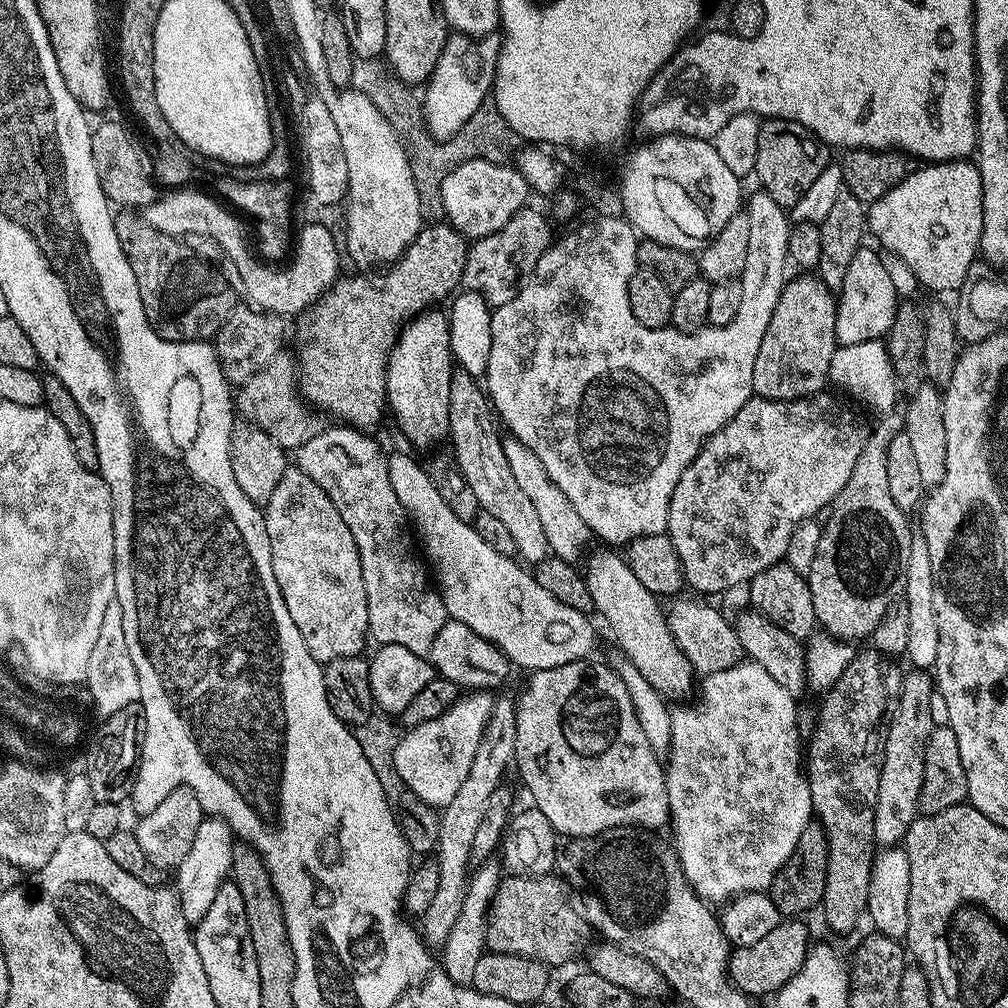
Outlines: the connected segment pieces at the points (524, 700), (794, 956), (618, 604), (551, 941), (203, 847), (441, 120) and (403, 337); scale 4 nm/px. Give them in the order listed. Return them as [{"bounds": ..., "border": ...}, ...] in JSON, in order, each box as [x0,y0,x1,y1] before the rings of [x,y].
[{"bounds":[514,659,669,838],"border":[[[591,659],[575,660],[566,662],[566,666],[554,666],[553,668],[542,668],[531,673],[528,685],[520,692],[520,697],[515,697],[516,706],[516,758],[514,761],[515,771],[520,771],[520,778],[524,782],[524,788],[532,795],[531,803],[542,814],[550,826],[561,837],[575,838],[578,836],[599,836],[605,830],[620,830],[625,824],[628,830],[660,830],[669,823],[668,814],[668,791],[664,781],[665,769],[662,767],[661,757],[646,742],[646,734],[642,731],[642,724],[638,722],[638,716],[634,710],[634,704],[630,702],[629,691],[626,684],[618,678],[615,667],[604,664],[592,664]]]},{"bounds":[728,918,810,998],"border":[[[800,918],[781,919],[770,934],[766,934],[759,942],[754,942],[754,946],[742,946],[736,948],[728,957],[728,976],[732,984],[738,990],[745,992],[749,998],[756,996],[771,997],[798,970],[802,970],[802,962],[806,962],[810,951],[808,944],[808,928]]]},{"bounds":[582,546,694,698],"border":[[[608,546],[601,547],[601,549],[601,552],[594,553],[589,558],[588,565],[582,568],[582,575],[590,590],[595,615],[600,615],[608,623],[608,628],[612,631],[617,646],[624,651],[621,652],[623,659],[629,660],[638,670],[638,674],[642,674],[642,678],[646,678],[646,682],[650,682],[650,686],[654,686],[656,692],[665,698],[686,695],[692,688],[694,669],[686,658],[686,654],[682,654],[678,642],[674,642],[674,634],[668,625],[666,608],[661,597],[646,590],[646,586],[642,586],[642,582],[638,582],[638,577],[634,575],[634,570],[630,570],[627,559],[621,553],[620,556],[616,553],[619,551]]]},{"bounds":[484,874,586,966],"border":[[[556,874],[509,875],[501,879],[500,889],[488,909],[488,925],[484,939],[487,951],[519,954],[531,960],[538,960],[545,966],[564,964],[567,960],[574,959],[584,948],[583,928],[586,928],[586,924],[581,913],[568,905],[567,894],[569,895],[561,877]]]},{"bounds":[174,816,233,926],"border":[[[208,816],[198,826],[194,842],[190,845],[190,854],[186,854],[186,858],[182,858],[182,862],[174,869],[176,875],[174,891],[180,900],[182,914],[188,919],[189,925],[195,926],[206,915],[206,910],[210,910],[218,890],[229,879],[233,847],[232,827],[219,816]]]},{"bounds":[423,34,502,140],"border":[[[459,34],[449,35],[444,53],[438,58],[434,70],[423,85],[424,126],[436,140],[449,140],[466,126],[466,122],[481,111],[484,95],[487,97],[496,82],[496,63],[500,57],[502,40],[499,35],[473,38]]]},{"bounds":[387,310,454,448],"border":[[[425,310],[419,316],[413,316],[399,329],[396,343],[388,355],[387,366],[387,407],[396,418],[397,424],[405,436],[416,446],[426,448],[432,445],[441,434],[447,433],[449,428],[449,400],[450,386],[454,361],[450,346],[449,317],[440,310]]]}]

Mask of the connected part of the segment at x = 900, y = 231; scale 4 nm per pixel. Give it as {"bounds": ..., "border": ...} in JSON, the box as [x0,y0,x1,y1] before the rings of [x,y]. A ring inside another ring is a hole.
{"bounds":[866,160,982,293],"border":[[[946,160],[925,163],[917,172],[909,171],[894,190],[867,205],[866,228],[871,235],[872,232],[876,235],[875,243],[883,251],[898,254],[898,258],[914,270],[914,278],[918,278],[921,289],[955,293],[968,279],[968,271],[977,263],[980,251],[982,178],[979,167],[968,160]]]}

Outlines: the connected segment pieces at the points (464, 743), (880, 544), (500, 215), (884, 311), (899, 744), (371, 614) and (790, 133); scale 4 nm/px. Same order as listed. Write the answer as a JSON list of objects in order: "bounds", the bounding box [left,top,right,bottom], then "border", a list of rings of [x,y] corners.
[{"bounds":[394,690,494,810],"border":[[[484,690],[469,691],[461,695],[446,714],[430,718],[430,722],[422,722],[417,728],[407,729],[397,739],[394,766],[401,784],[437,810],[443,809],[450,798],[458,794],[462,782],[466,782],[466,774],[470,774],[478,742],[482,742],[484,724],[492,713],[494,700],[488,696],[491,695]]]},{"bounds":[806,410,914,642],"border":[[[893,410],[881,415],[877,420],[880,421],[869,431],[866,446],[862,446],[862,454],[858,454],[858,462],[854,462],[850,479],[830,505],[828,521],[823,521],[812,568],[806,573],[810,598],[814,598],[817,625],[827,635],[849,642],[857,642],[856,640],[863,636],[864,639],[871,637],[872,631],[886,614],[886,606],[890,606],[890,602],[897,600],[903,593],[914,535],[914,528],[908,525],[909,517],[890,495],[890,482],[886,471],[886,454],[890,450],[890,442],[894,442],[896,435],[904,431],[904,412]]]},{"bounds":[440,160,530,242],"border":[[[467,160],[454,166],[442,178],[440,193],[447,223],[472,242],[494,234],[494,230],[502,230],[519,208],[529,203],[530,197],[528,183],[520,171],[511,163],[494,160]]]},{"bounds":[836,246,898,345],"border":[[[862,246],[850,258],[850,266],[846,269],[846,282],[838,289],[838,303],[836,306],[836,342],[837,345],[857,344],[858,342],[870,342],[887,337],[892,331],[892,323],[898,315],[898,297],[894,285],[890,283],[890,274],[886,266],[882,266],[880,252],[875,247]]]},{"bounds":[874,670,934,845],"border":[[[908,670],[904,672],[902,694],[898,698],[898,710],[886,734],[882,774],[878,778],[878,798],[874,810],[874,834],[877,845],[899,845],[904,835],[908,833],[908,827],[918,818],[924,751],[934,727],[932,696],[934,700],[934,680],[927,671]]]},{"bounds":[295,426,450,656],"border":[[[351,426],[336,427],[340,428],[325,427],[323,432],[310,438],[310,442],[295,449],[295,467],[302,469],[314,483],[322,486],[322,490],[326,490],[338,514],[342,514],[342,522],[346,522],[346,526],[350,526],[350,534],[354,534],[354,546],[358,546],[358,554],[362,562],[362,582],[366,586],[368,630],[376,640],[375,643],[406,646],[406,650],[414,650],[414,654],[424,656],[434,642],[434,634],[438,634],[438,630],[442,630],[442,626],[450,618],[448,611],[425,565],[423,563],[420,565],[416,561],[415,554],[412,553],[413,537],[409,532],[410,524],[402,510],[402,502],[398,502],[390,486],[386,452],[383,452],[368,437],[371,435],[367,431]]]},{"bounds":[754,119,830,210],"border":[[[765,119],[758,130],[758,162],[754,173],[760,179],[759,187],[786,210],[790,210],[806,194],[818,174],[830,163],[829,149],[806,126],[793,120]]]}]

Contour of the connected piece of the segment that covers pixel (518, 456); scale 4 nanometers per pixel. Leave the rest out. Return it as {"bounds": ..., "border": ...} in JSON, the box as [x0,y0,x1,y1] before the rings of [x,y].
{"bounds":[502,434,590,561],"border":[[[511,434],[505,435],[502,441],[506,462],[510,462],[510,471],[514,473],[519,488],[526,493],[526,498],[534,502],[534,510],[542,521],[542,531],[546,534],[549,553],[563,560],[579,561],[580,548],[586,547],[588,540],[590,541],[590,533],[586,522],[582,522],[582,514],[578,514],[570,498],[566,498],[566,494],[562,494],[562,490],[558,490],[558,486],[550,482],[550,474],[546,474],[542,458],[538,458],[538,454],[530,450],[530,446],[526,446],[517,436]]]}

